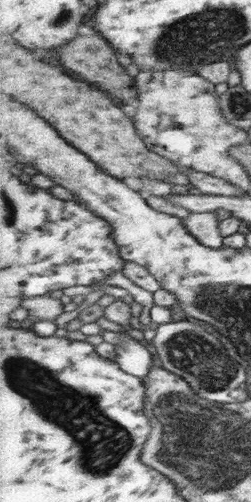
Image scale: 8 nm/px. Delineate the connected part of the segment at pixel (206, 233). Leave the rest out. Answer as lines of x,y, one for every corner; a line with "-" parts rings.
195,212
185,219
185,225
191,230
191,234
197,236
201,240
201,243
206,244
207,247
217,250
224,248
222,223
219,215
215,212

